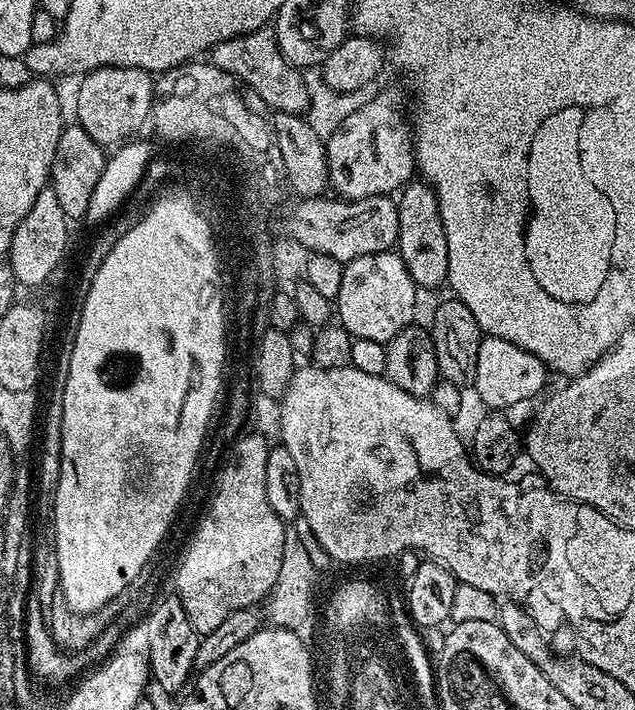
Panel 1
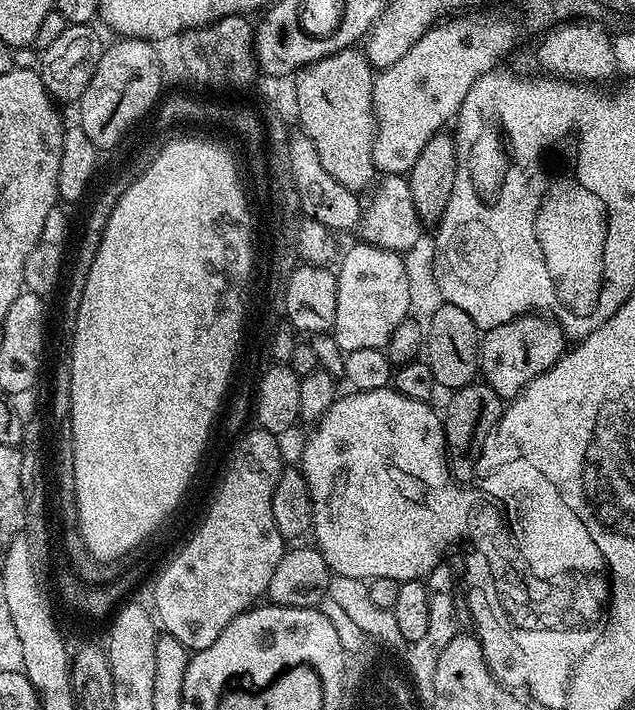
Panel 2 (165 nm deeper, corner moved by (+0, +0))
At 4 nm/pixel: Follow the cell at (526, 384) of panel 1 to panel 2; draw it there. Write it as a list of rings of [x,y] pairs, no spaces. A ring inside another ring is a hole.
[[[529,314],[520,316],[517,320],[506,322],[502,326],[494,326],[487,329],[480,338],[480,371],[483,383],[489,384],[501,400],[511,402],[516,399],[516,395],[526,387],[534,378],[538,378],[550,366],[554,366],[560,361],[566,351],[566,337],[560,325],[547,314]]]

